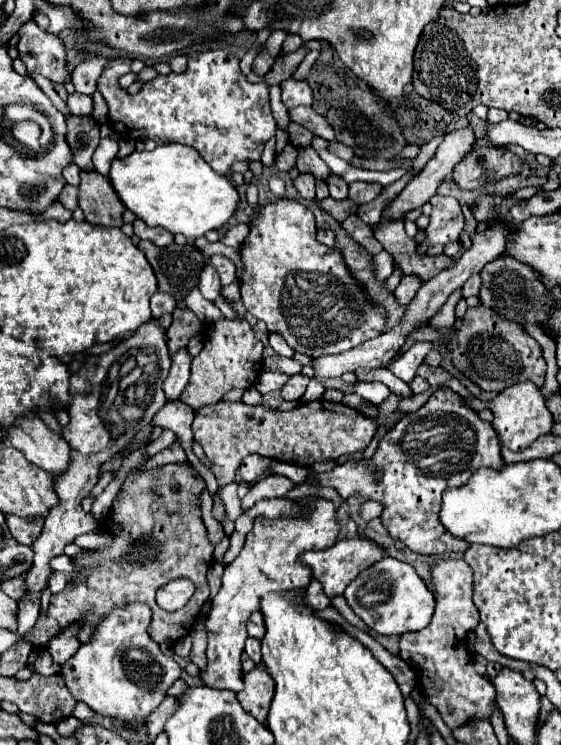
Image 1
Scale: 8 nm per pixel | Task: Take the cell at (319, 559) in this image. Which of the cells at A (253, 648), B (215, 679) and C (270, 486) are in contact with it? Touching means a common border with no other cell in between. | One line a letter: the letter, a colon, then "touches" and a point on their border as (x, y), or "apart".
A: apart
B: touches (313, 550)
C: apart

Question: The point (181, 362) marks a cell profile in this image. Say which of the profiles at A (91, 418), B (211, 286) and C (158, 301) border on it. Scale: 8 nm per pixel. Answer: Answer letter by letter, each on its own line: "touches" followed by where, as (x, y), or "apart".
A: touches (164, 379)
B: apart
C: apart

